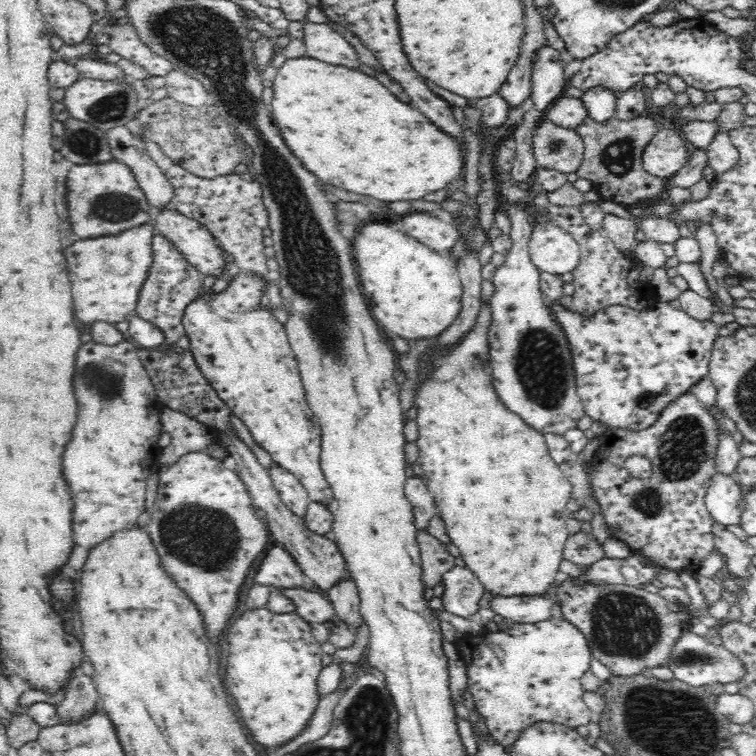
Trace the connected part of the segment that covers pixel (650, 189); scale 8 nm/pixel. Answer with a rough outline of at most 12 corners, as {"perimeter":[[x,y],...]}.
{"perimeter":[[587,115],[577,175],[600,198],[629,205],[664,195],[646,171],[662,124]]}

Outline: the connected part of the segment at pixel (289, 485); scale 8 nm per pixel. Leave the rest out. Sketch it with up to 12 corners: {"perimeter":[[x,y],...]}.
{"perimeter":[[274,463],[267,470],[281,501],[303,517],[311,500],[302,483]]}

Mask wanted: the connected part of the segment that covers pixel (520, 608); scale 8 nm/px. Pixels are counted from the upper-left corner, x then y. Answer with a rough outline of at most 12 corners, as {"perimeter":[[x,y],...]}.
{"perimeter":[[545,596],[494,597],[490,610],[515,623],[551,615]]}

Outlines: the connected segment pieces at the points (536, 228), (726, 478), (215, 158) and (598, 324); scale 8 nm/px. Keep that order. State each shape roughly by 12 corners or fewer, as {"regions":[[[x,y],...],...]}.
{"regions":[[[552,222],[533,225],[529,253],[539,271],[559,276],[581,255]],[[716,472],[704,504],[718,524],[739,525],[741,489]],[[147,101],[146,139],[192,174],[234,173],[243,155],[210,103]],[[553,302],[585,414],[650,428],[719,326],[673,302]]]}

